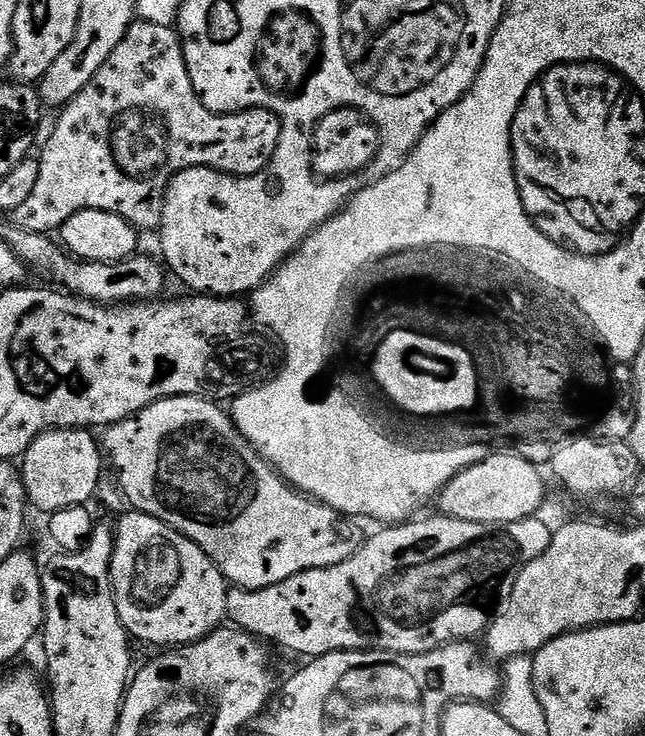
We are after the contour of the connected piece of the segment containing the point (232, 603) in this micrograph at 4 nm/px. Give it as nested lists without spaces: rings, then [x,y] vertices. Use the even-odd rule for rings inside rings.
[[[443,514],[435,515],[429,520],[416,518],[411,522],[381,527],[379,529],[381,532],[377,536],[369,535],[365,539],[364,545],[349,560],[338,566],[306,570],[302,574],[294,574],[294,578],[286,578],[286,582],[278,582],[274,586],[241,588],[233,591],[228,598],[227,619],[241,632],[248,632],[251,636],[257,637],[269,645],[277,644],[278,647],[285,648],[288,652],[297,652],[298,655],[304,656],[303,658],[325,656],[331,652],[367,652],[369,650],[417,656],[423,652],[441,648],[444,644],[471,641],[476,638],[472,636],[478,635],[479,632],[481,635],[487,629],[493,616],[504,607],[504,603],[507,602],[514,590],[514,582],[518,582],[518,574],[522,574],[524,567],[530,562],[534,562],[534,558],[538,558],[538,554],[542,554],[546,550],[546,546],[550,546],[553,529],[547,528],[540,521],[540,518],[529,518],[509,524],[483,524],[482,522],[466,522]]]

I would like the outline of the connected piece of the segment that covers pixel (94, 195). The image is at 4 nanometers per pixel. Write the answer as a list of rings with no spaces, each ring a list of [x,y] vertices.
[[[137,19],[126,30],[122,42],[118,42],[118,46],[114,46],[114,54],[110,54],[110,58],[106,58],[106,62],[102,62],[98,74],[94,74],[94,78],[90,78],[88,85],[71,102],[63,105],[61,112],[64,113],[59,113],[56,116],[54,135],[50,138],[50,142],[42,145],[41,152],[44,153],[39,153],[38,156],[40,162],[38,183],[34,185],[34,191],[31,192],[30,198],[26,198],[26,202],[22,202],[22,206],[18,206],[10,214],[12,224],[22,230],[45,234],[59,233],[60,227],[66,222],[66,218],[74,218],[74,214],[78,214],[78,210],[106,210],[110,214],[118,214],[122,218],[126,218],[126,222],[130,222],[138,230],[145,230],[144,228],[156,230],[159,229],[162,222],[162,206],[164,205],[166,190],[173,178],[182,170],[187,168],[216,168],[220,172],[238,176],[253,176],[268,165],[270,140],[268,144],[267,124],[273,123],[272,111],[268,108],[254,108],[247,112],[221,114],[203,104],[190,82],[190,74],[186,70],[184,47],[180,41],[179,31],[175,27],[167,28],[166,26],[158,26],[154,22]]]

